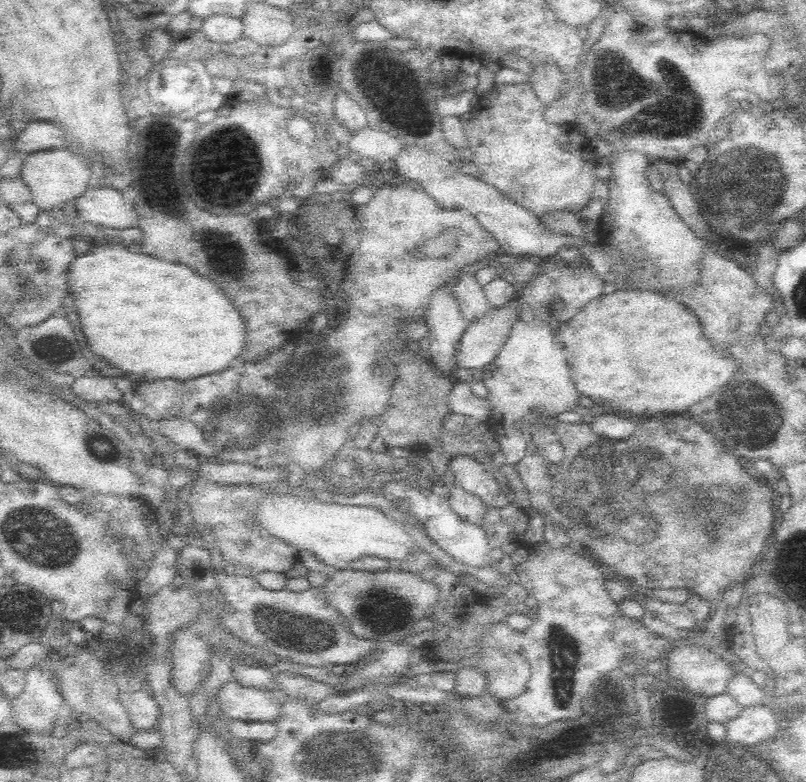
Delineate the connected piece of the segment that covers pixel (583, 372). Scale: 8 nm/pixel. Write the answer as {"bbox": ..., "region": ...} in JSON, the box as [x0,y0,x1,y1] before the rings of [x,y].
{"bbox":[556,290,736,416],"region":[[[624,290],[594,298],[570,322],[562,324],[556,332],[556,346],[560,346],[564,360],[570,366],[570,378],[578,392],[592,398],[596,404],[608,404],[612,410],[630,412],[634,416],[684,412],[692,404],[708,398],[714,390],[722,388],[736,370],[736,362],[728,352],[716,352],[702,336],[698,318],[676,300],[664,294]]]}

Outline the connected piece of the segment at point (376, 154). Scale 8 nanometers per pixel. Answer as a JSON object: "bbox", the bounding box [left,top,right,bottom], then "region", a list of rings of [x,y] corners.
{"bbox":[348,124,404,162],"region":[[[370,124],[358,130],[356,134],[352,134],[352,140],[348,146],[362,158],[372,158],[374,162],[394,160],[404,150],[402,142],[396,136],[380,128],[370,128]]]}

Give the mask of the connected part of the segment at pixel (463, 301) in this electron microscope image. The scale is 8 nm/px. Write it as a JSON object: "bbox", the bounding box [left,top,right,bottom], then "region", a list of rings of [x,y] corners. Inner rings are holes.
{"bbox":[452,274,490,324],"region":[[[462,274],[456,282],[456,286],[452,288],[452,296],[458,300],[464,322],[472,324],[472,322],[480,320],[490,310],[482,288],[484,288],[482,278],[472,276],[472,274]]]}

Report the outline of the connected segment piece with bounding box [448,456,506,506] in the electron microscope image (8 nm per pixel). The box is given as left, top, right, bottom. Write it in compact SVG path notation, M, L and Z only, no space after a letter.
M456 456L456 458L450 460L450 466L448 468L456 476L456 482L454 484L460 484L466 492L480 496L486 506L492 506L494 500L500 494L506 492L504 488L498 486L496 478L484 474L482 462L478 462L472 456Z

